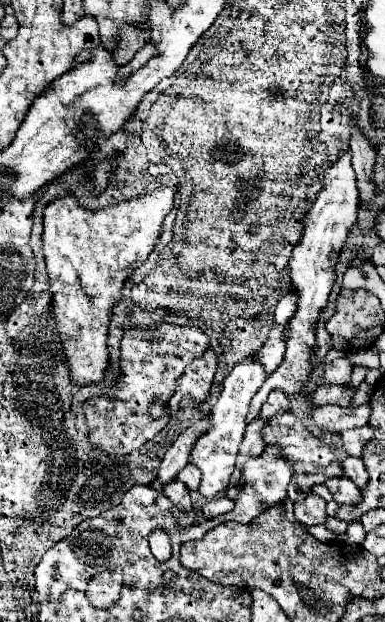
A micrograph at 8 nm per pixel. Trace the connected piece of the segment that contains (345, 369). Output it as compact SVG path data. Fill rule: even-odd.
M346 357L334 359L334 363L326 365L322 383L324 385L328 385L328 383L348 383L350 377L352 377L352 369L354 369L354 365Z

